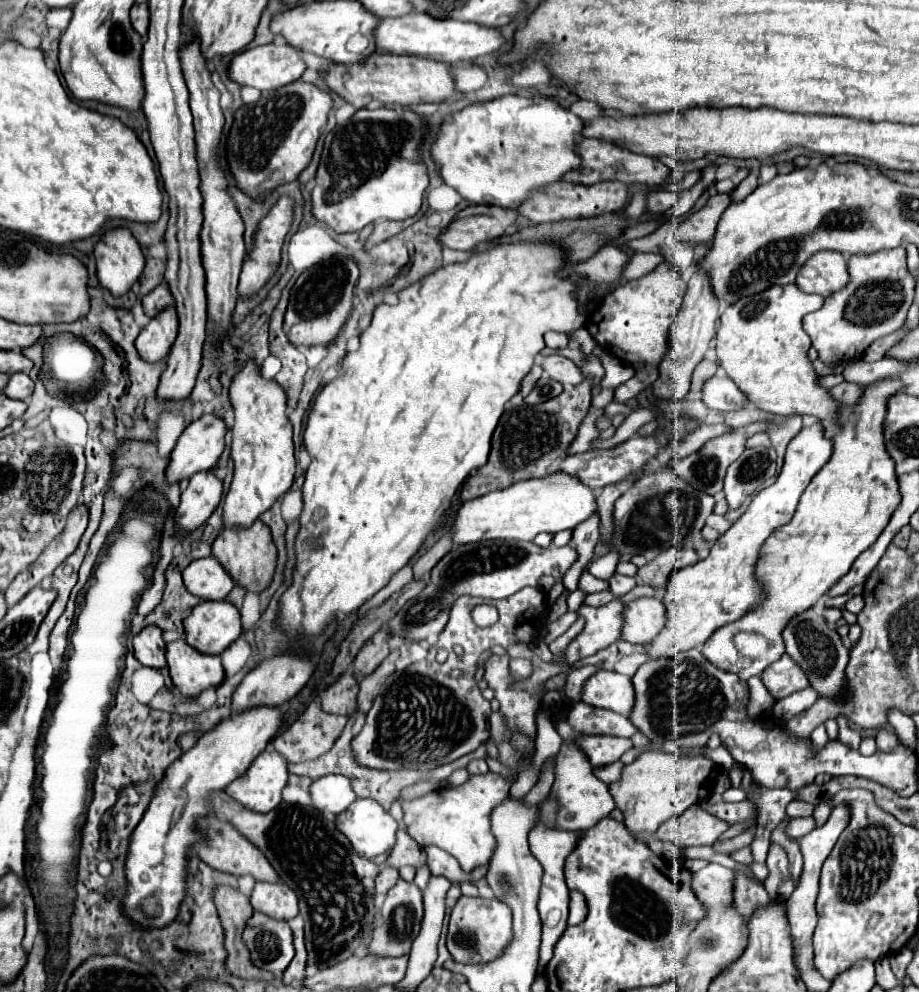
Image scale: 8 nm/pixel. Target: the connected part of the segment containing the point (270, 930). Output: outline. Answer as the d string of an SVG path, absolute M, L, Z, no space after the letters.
M253 913L243 941L247 941L253 963L273 975L283 975L293 959L293 935L287 921Z

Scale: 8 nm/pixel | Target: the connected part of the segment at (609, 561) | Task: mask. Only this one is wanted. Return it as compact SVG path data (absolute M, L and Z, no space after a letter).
M609 551L607 555L603 555L603 557L599 557L597 561L593 561L587 571L589 571L591 575L595 575L597 579L607 581L607 579L613 577L613 573L615 573L615 569L617 569L617 563L619 563L619 557L621 557L621 555L617 555L617 551Z

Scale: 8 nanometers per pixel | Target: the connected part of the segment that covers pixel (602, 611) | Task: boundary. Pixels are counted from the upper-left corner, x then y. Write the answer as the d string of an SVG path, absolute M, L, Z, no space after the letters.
M611 601L603 607L591 607L583 603L577 615L585 619L585 627L565 647L563 651L565 663L571 667L579 659L585 659L617 641L621 637L621 611L623 611L621 601Z

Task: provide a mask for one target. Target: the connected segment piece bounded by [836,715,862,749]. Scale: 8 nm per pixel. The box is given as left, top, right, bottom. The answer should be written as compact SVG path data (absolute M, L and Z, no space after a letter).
M841 715L836 721L839 725L839 740L853 749L858 749L862 738L857 737L855 730L849 729L849 720Z

